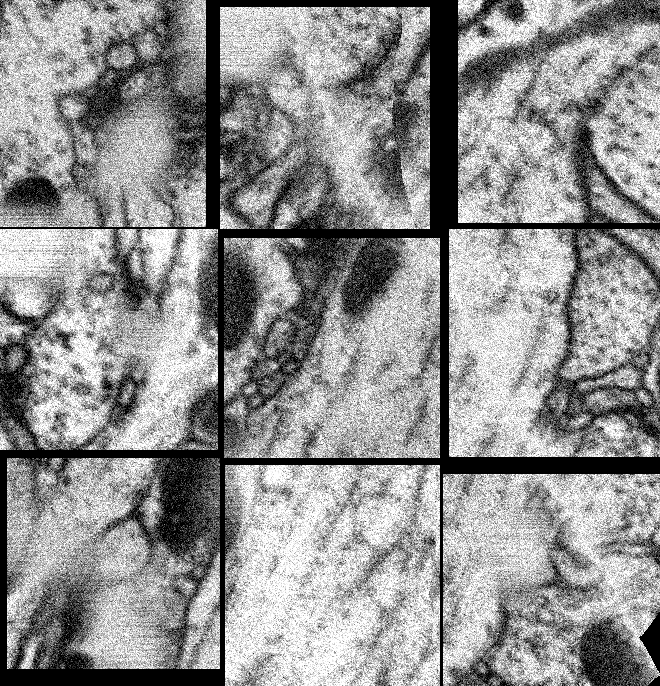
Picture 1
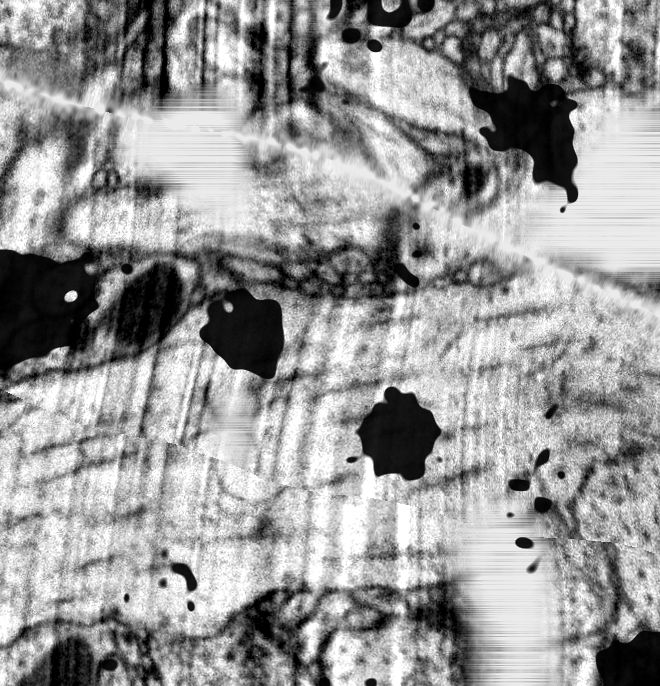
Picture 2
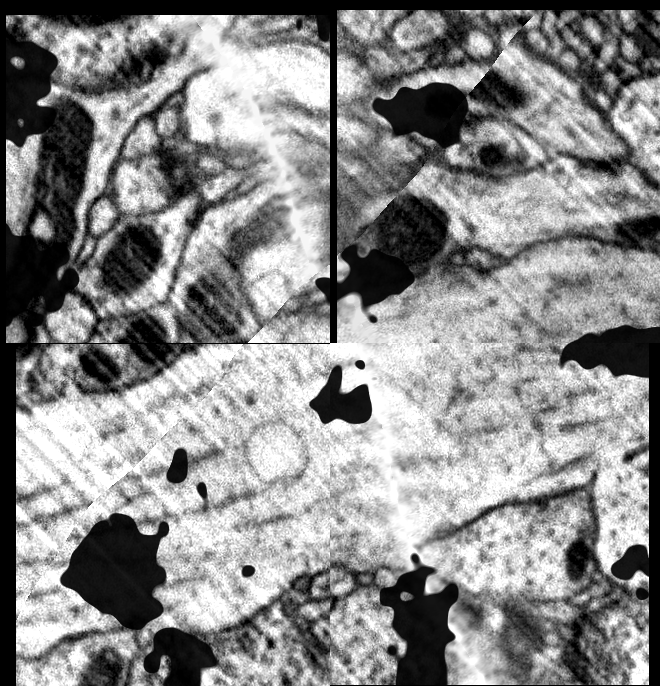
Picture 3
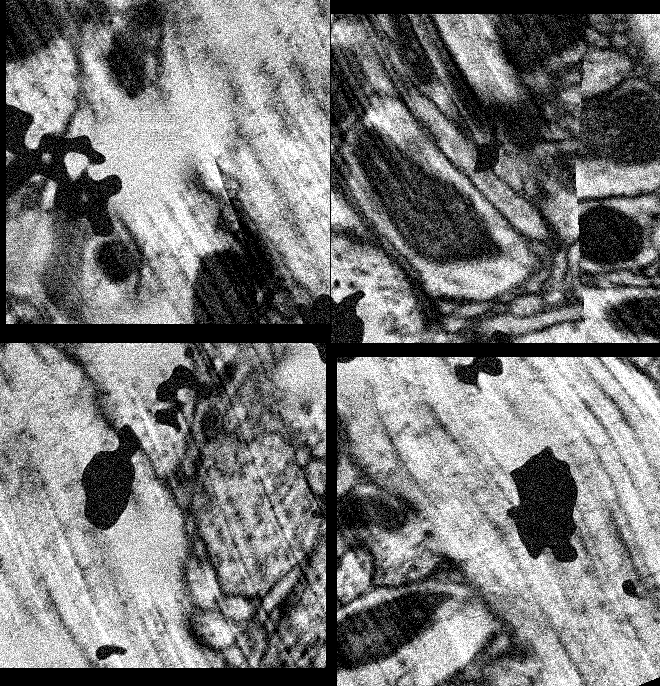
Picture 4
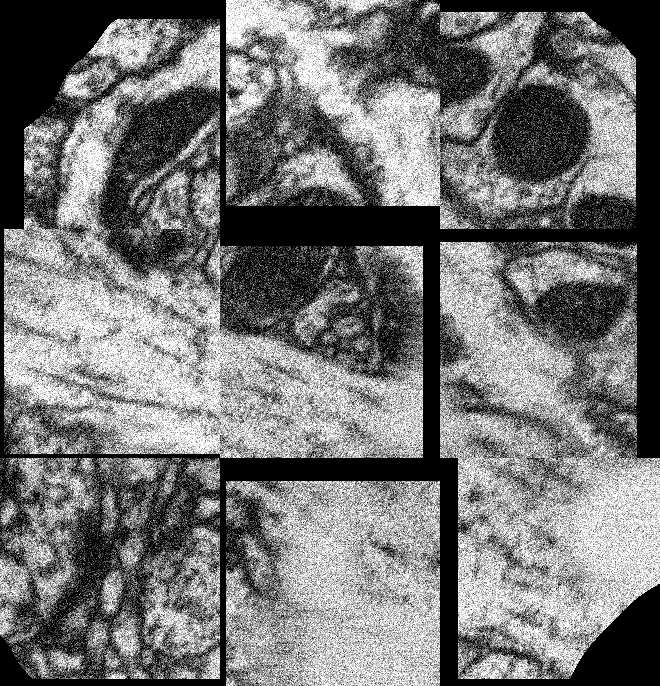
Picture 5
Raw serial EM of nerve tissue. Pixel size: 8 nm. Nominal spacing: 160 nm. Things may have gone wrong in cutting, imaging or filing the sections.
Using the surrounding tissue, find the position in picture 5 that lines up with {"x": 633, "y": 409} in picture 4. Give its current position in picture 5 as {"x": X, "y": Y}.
{"x": 56, "y": 415}

